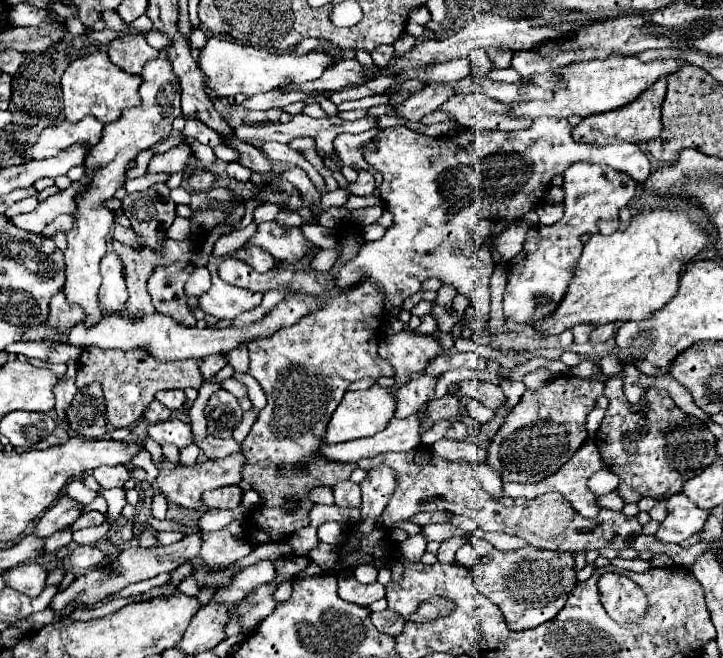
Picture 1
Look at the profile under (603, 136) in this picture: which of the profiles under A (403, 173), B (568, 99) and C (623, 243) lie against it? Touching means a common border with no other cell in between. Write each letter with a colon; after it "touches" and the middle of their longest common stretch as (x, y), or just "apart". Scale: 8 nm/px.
A: touches (600, 145)
B: touches (626, 103)
C: apart

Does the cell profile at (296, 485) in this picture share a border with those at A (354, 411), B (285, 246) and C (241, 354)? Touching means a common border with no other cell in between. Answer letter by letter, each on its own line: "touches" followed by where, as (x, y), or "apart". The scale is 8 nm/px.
A: touches (333, 413)
B: touches (296, 261)
C: touches (248, 358)

